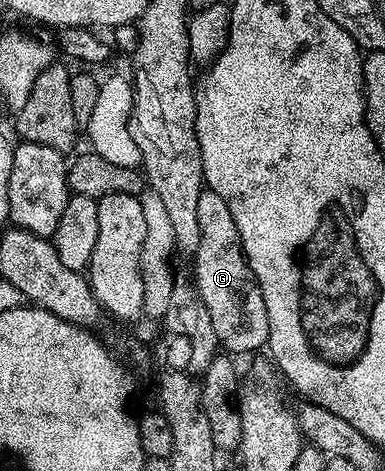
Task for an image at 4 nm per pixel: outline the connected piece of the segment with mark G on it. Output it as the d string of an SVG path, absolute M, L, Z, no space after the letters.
M204 189L197 200L197 220L201 226L201 244L193 255L193 281L201 300L205 300L205 308L213 320L213 332L217 332L220 347L235 356L264 349L269 336L269 316L265 312L259 281L247 267L243 241L237 232L237 224L233 224L229 204L225 204L217 192Z

